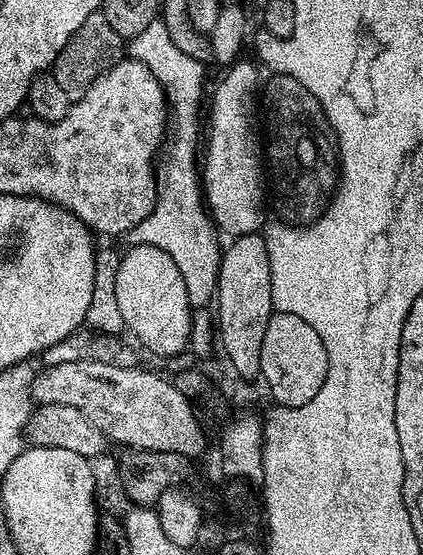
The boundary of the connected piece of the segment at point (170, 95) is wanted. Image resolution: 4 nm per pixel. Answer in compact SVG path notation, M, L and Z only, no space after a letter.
M162 19L149 23L149 27L141 31L141 35L130 38L129 57L132 61L145 63L145 67L149 67L149 71L153 71L156 79L163 84L167 103L173 114L173 125L179 129L197 128L199 117L195 112L199 109L199 96L203 93L204 62L185 55L185 51L181 51L177 43L173 43Z

